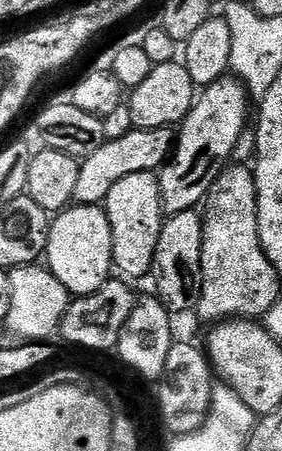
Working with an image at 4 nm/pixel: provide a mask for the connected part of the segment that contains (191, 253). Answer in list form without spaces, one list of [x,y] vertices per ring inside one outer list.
[[[196,209],[166,217],[161,228],[159,248],[155,252],[155,279],[161,302],[173,314],[192,311],[201,294],[201,261],[203,260],[202,215]]]

